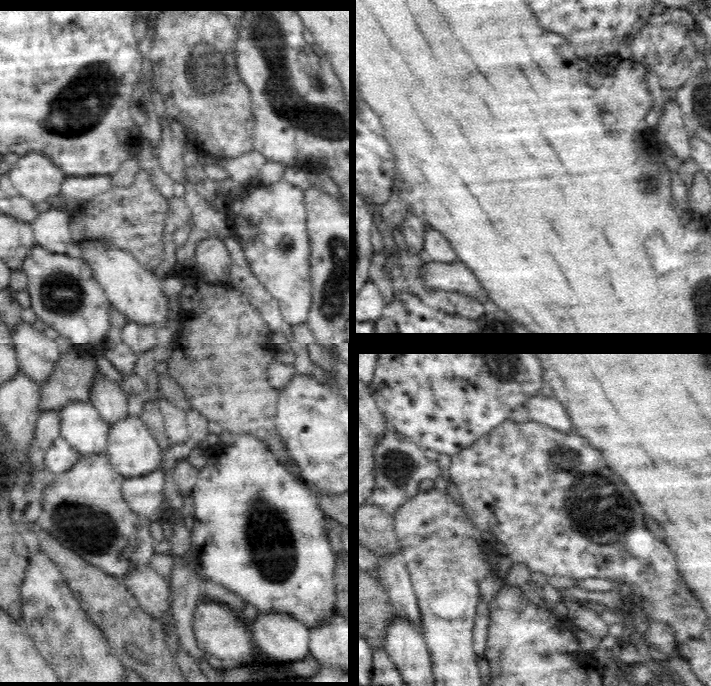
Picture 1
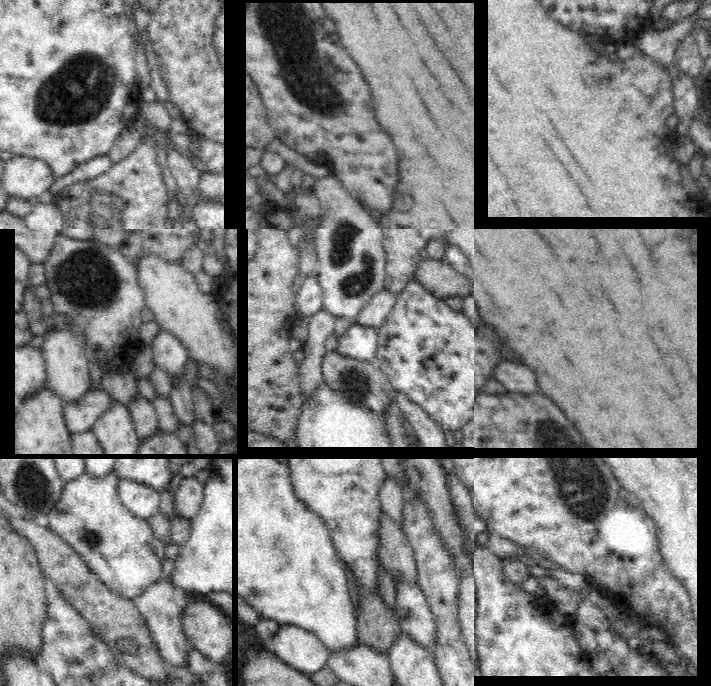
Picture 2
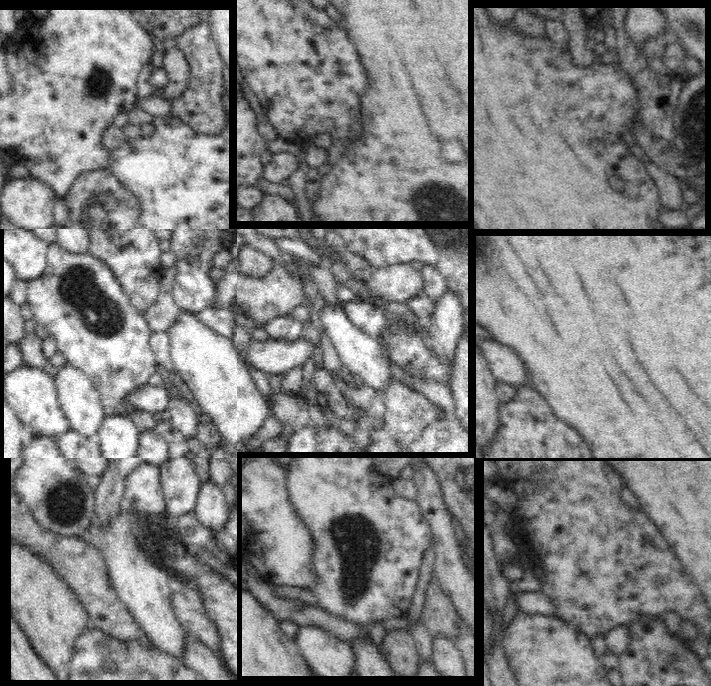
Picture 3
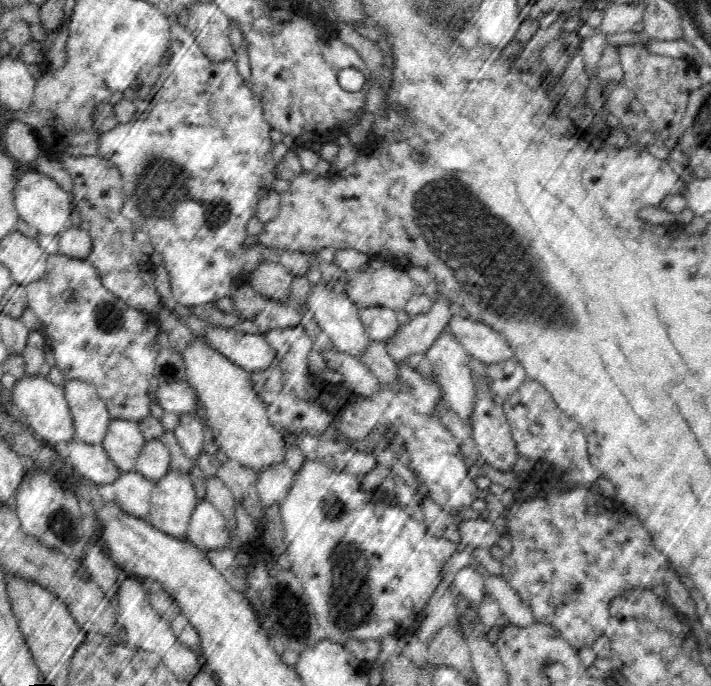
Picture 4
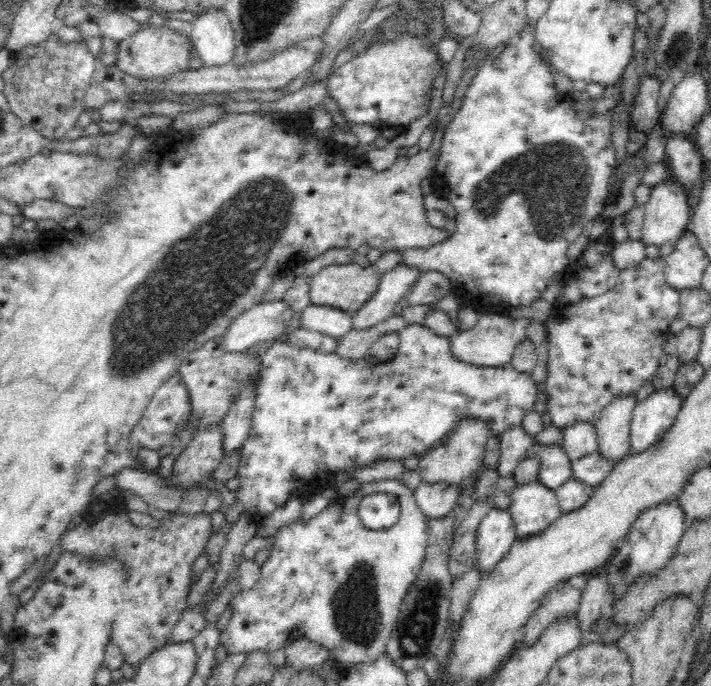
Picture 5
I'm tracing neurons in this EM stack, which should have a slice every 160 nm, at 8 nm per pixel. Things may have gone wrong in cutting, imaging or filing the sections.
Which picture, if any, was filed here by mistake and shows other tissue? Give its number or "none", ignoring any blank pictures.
none

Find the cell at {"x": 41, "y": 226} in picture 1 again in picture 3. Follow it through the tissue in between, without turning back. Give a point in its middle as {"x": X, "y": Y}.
{"x": 70, "y": 233}

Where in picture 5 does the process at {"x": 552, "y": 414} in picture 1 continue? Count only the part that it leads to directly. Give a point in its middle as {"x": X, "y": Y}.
{"x": 264, "y": 322}

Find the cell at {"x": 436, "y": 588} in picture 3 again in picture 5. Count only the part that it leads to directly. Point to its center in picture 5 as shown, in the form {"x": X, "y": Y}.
{"x": 258, "y": 667}

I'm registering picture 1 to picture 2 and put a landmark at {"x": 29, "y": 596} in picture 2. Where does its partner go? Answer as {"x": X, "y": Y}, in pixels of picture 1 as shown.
{"x": 27, "y": 591}

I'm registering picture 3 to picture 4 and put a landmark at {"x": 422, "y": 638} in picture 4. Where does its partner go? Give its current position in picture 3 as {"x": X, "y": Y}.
{"x": 426, "y": 627}

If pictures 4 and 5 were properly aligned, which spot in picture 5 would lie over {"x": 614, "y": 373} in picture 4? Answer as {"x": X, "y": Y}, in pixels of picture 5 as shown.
{"x": 96, "y": 373}

